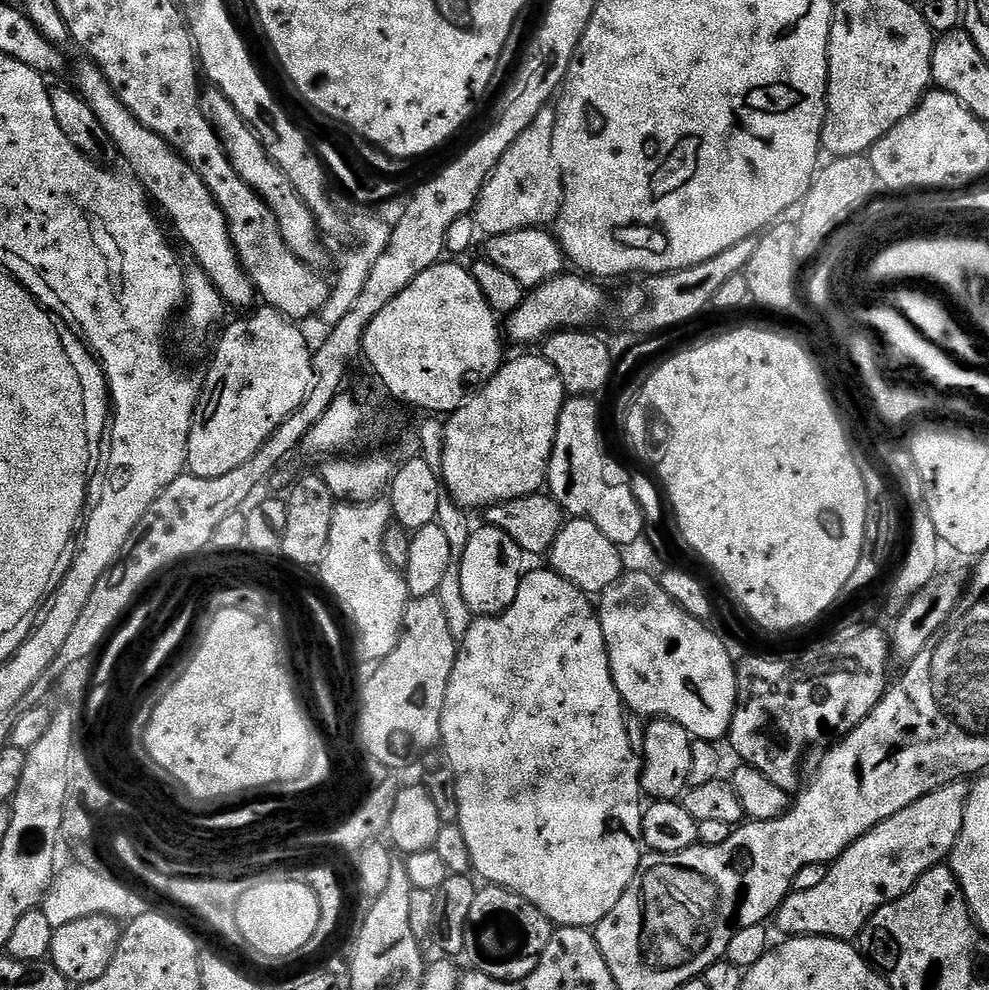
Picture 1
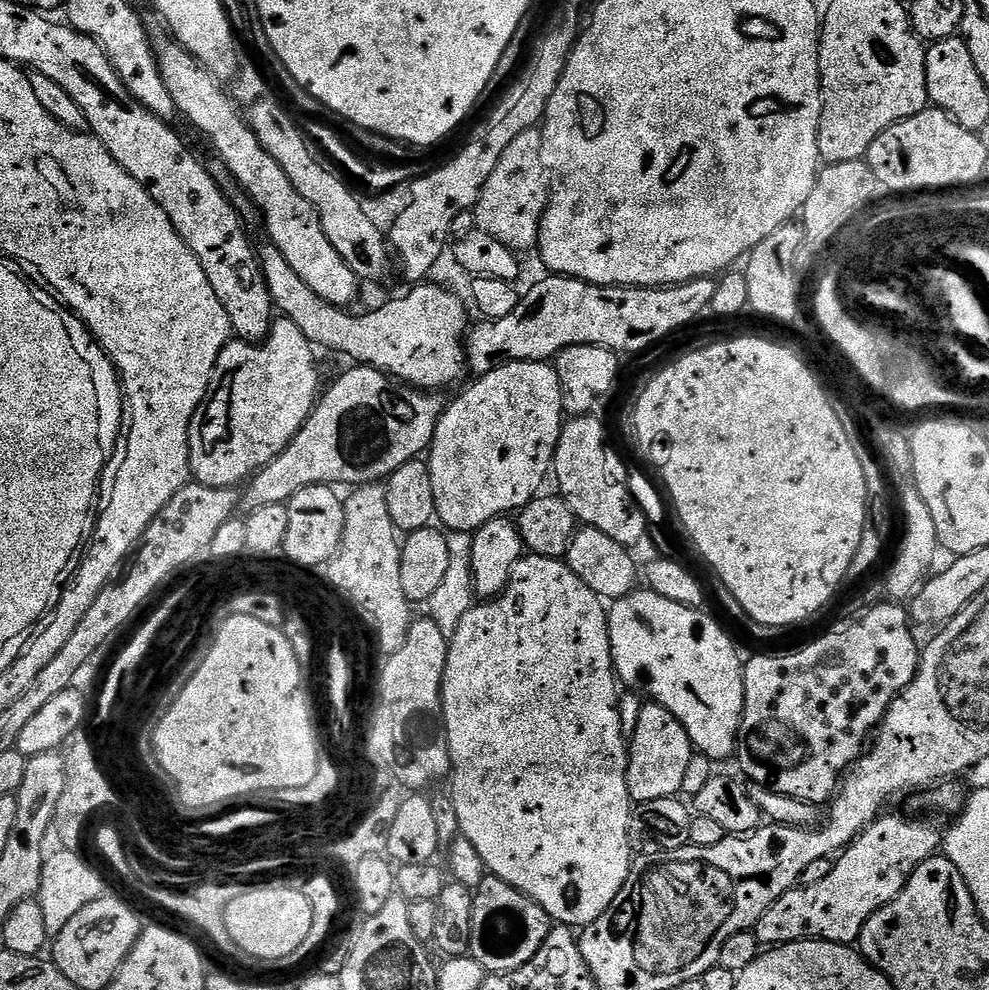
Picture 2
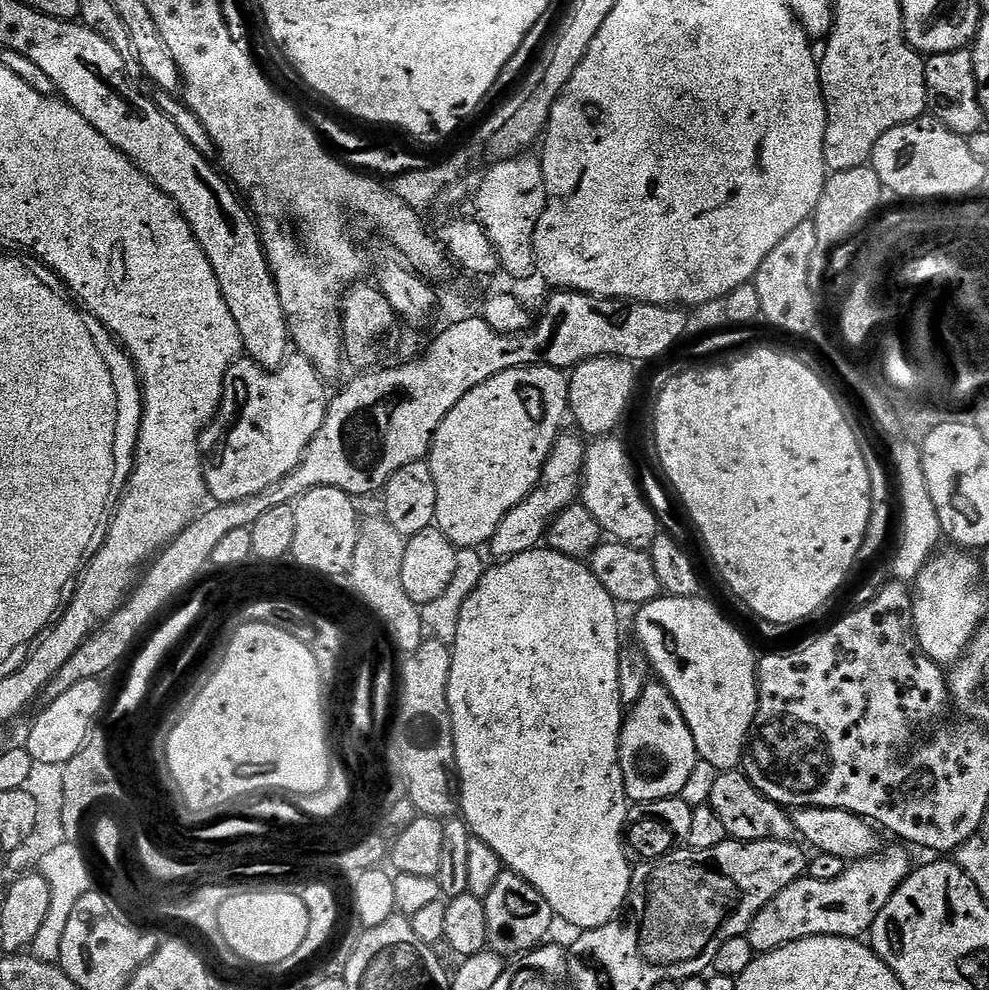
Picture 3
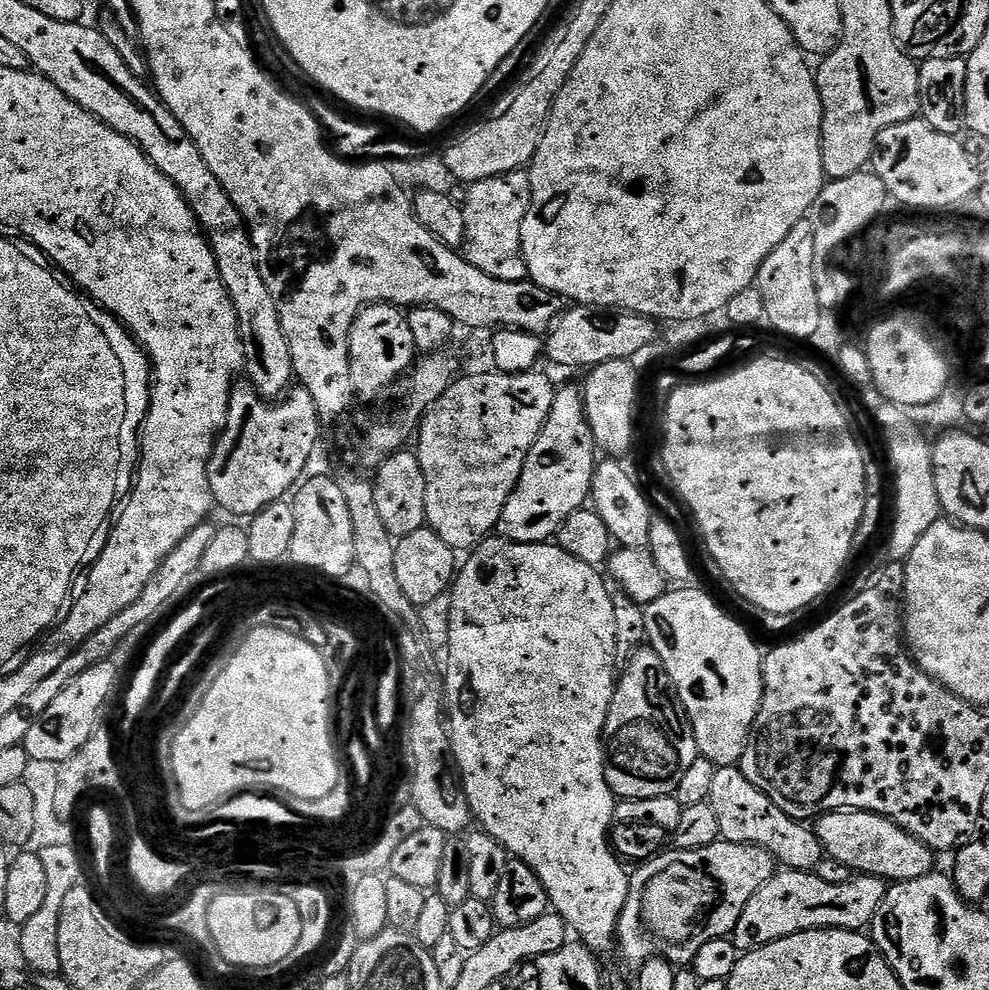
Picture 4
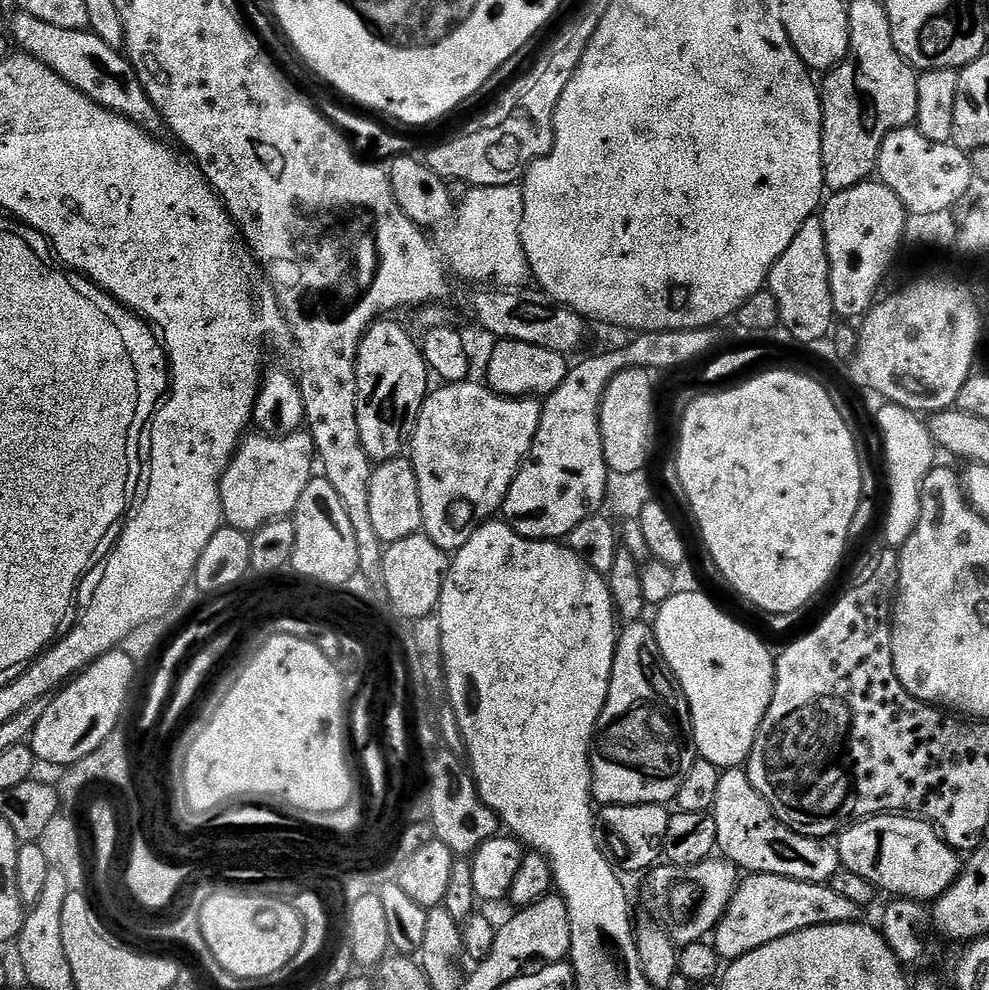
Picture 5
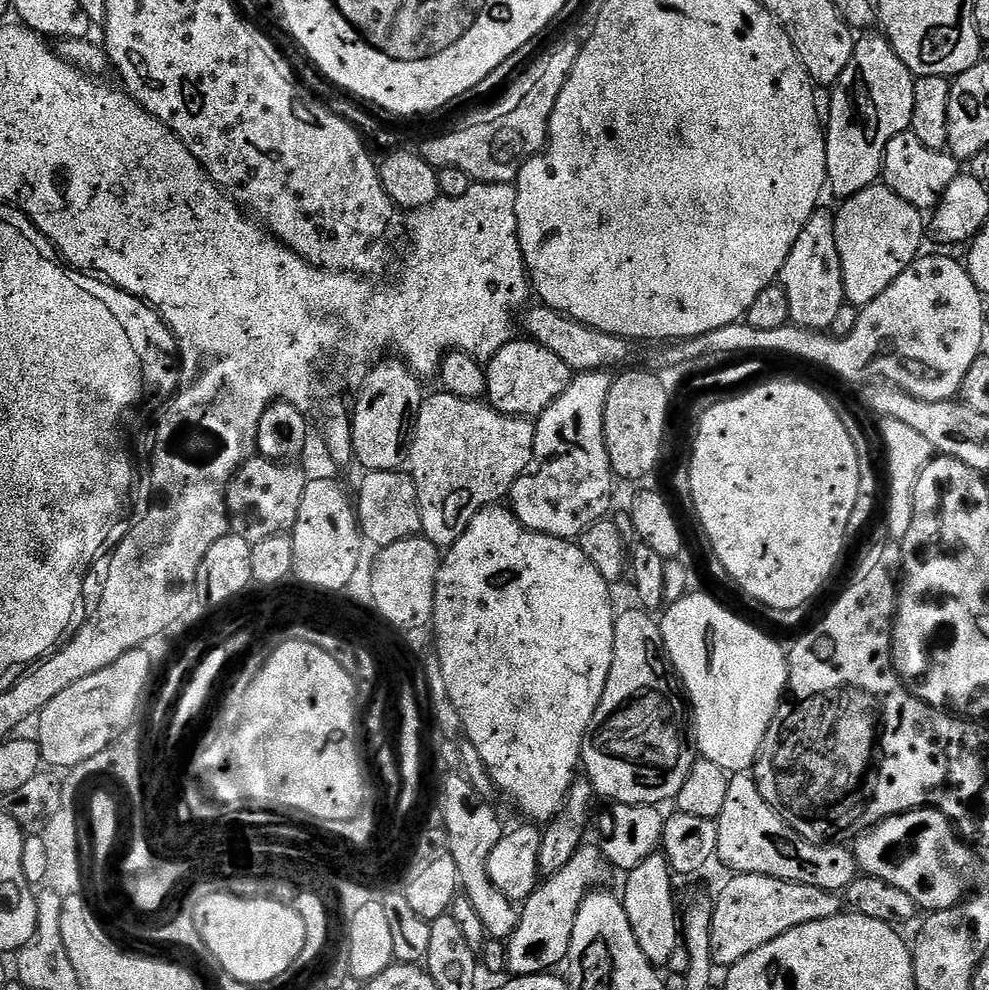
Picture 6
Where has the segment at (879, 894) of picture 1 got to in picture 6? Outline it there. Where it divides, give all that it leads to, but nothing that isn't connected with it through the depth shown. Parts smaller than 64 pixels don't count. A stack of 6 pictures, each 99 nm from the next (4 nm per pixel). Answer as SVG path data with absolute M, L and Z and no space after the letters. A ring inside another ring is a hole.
M736 874L731 878L733 880L721 890L720 897L715 897L710 934L712 963L719 967L721 964L724 970L742 962L746 954L762 950L766 942L774 942L774 938L782 938L782 934L806 926L806 922L822 922L822 918L834 918L842 912L841 897L818 886L758 874Z

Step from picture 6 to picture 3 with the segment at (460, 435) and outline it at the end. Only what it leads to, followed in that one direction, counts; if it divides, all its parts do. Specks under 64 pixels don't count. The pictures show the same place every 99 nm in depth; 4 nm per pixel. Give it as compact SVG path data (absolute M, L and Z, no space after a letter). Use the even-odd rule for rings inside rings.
M529 364L527 368L511 368L510 370L506 370L502 374L494 374L489 378L486 382L482 382L478 386L474 386L474 390L470 390L468 394L463 396L463 398L454 406L452 410L448 414L446 414L446 418L442 423L438 426L438 430L434 434L434 438L432 439L432 447L428 450L428 455L426 457L426 463L428 469L430 470L430 474L434 478L434 490L436 491L436 518L434 521L435 527L439 528L442 534L446 534L446 538L454 545L456 545L457 549L462 548L474 548L479 549L481 547L480 544L487 545L489 541L491 541L492 535L494 534L494 530L498 528L500 523L502 522L502 518L506 518L506 514L510 510L514 510L514 506L518 506L528 495L536 489L536 485L540 483L540 474L544 469L544 462L548 457L550 450L553 445L556 444L558 437L561 435L562 429L560 429L560 423L563 422L564 416L566 420L566 413L568 412L568 376L565 375L563 371L559 368L551 368L550 366L546 366L545 364Z

